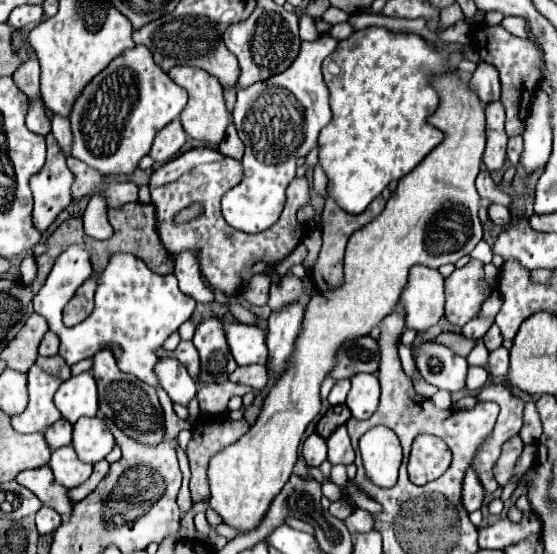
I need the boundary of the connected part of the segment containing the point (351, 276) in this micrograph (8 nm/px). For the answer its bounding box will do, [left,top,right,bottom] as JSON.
[208,71,486,533]

